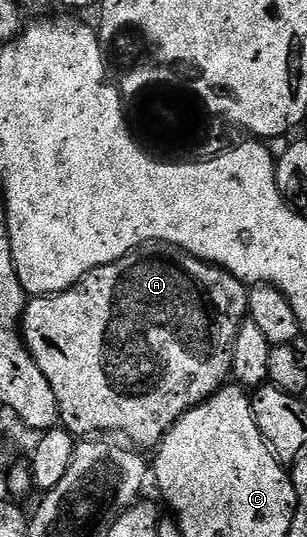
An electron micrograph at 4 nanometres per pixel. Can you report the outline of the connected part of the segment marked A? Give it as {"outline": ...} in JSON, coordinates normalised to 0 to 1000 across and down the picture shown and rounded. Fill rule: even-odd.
{"outline":[[[498,453],[404,475],[384,486],[313,497],[287,512],[267,514],[228,538],[192,542],[182,549],[121,549],[94,555],[72,596],[78,641],[91,644],[91,655],[104,659],[111,672],[124,672],[124,687],[137,687],[150,709],[163,709],[176,739],[189,739],[195,788],[208,801],[251,814],[313,814],[322,812],[313,810],[322,803],[394,803],[433,834],[518,832],[534,810],[622,758],[668,750],[697,730],[746,711],[762,628],[775,628],[775,613],[801,598],[808,544],[811,536],[730,499],[612,475],[580,460],[550,460],[544,453]]]}

